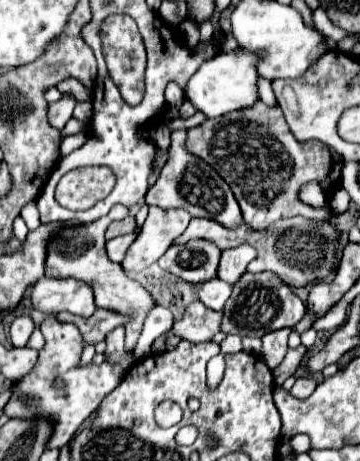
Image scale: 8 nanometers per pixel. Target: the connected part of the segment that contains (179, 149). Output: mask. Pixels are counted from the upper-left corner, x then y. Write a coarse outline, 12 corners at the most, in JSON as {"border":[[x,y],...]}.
{"border":[[174,130],[146,206],[182,208],[230,228],[242,222],[232,190]]}

